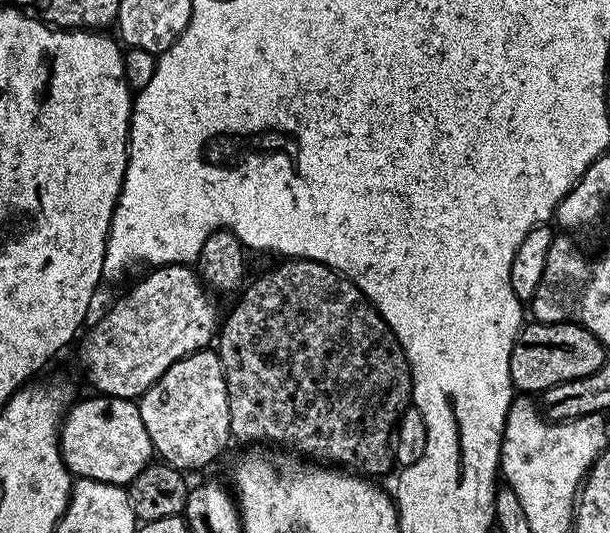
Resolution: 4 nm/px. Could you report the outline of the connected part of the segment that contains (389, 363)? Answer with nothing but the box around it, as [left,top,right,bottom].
[216,258,414,478]

